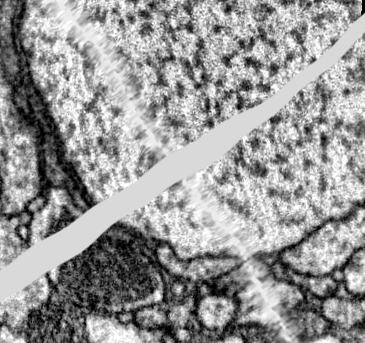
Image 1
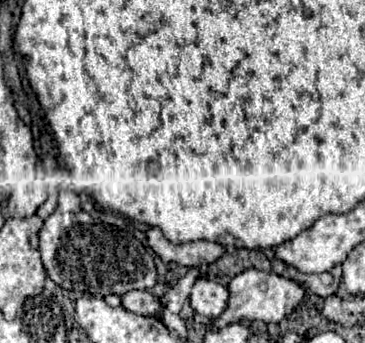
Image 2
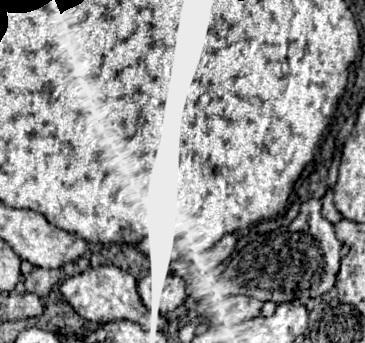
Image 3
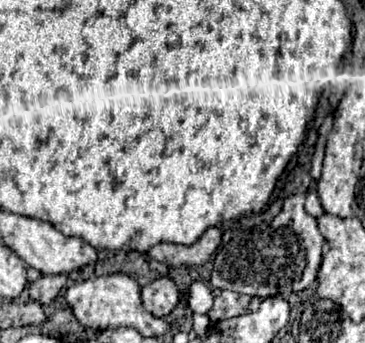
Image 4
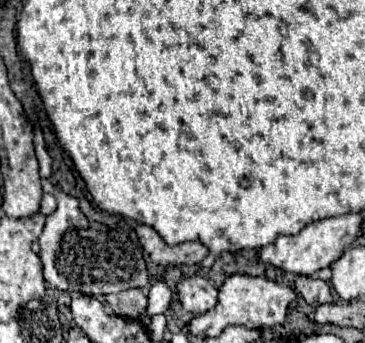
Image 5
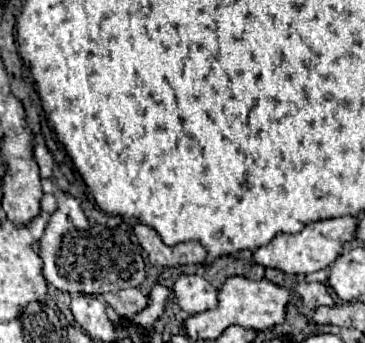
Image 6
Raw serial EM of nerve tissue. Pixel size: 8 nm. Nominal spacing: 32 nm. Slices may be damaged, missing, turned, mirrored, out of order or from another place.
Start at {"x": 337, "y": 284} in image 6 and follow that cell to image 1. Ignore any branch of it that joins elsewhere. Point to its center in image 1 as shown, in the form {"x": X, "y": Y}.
{"x": 364, "y": 273}

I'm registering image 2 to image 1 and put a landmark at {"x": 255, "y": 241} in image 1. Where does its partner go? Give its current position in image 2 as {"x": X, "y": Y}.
{"x": 255, "y": 232}

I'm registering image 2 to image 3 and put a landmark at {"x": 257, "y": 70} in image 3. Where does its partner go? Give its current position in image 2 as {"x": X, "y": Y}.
{"x": 112, "y": 64}

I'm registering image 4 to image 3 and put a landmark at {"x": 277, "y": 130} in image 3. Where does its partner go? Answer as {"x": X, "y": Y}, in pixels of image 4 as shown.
{"x": 266, "y": 126}

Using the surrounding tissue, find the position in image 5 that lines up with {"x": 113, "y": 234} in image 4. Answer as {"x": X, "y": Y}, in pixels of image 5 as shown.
{"x": 247, "y": 233}

